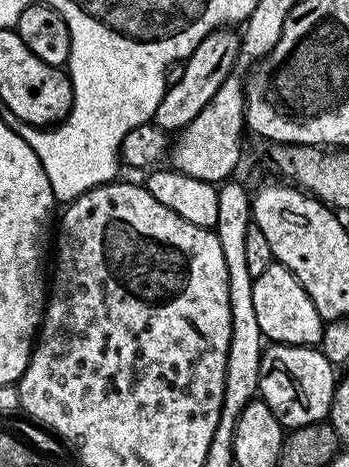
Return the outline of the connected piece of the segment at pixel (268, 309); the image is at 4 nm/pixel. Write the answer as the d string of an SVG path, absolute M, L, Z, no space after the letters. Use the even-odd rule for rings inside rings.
M270 263L268 270L264 270L264 274L260 274L260 278L254 280L252 303L256 310L256 322L260 322L260 330L267 341L276 344L295 344L301 348L320 344L324 322L320 314L316 314L316 306L312 306L312 298L308 298L304 286L300 286L298 279L282 264Z

